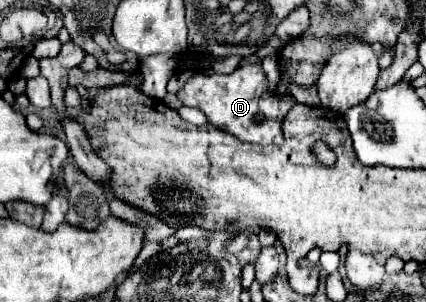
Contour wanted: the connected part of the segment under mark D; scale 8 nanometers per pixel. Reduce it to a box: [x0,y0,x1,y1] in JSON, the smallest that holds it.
[178,62,296,144]

